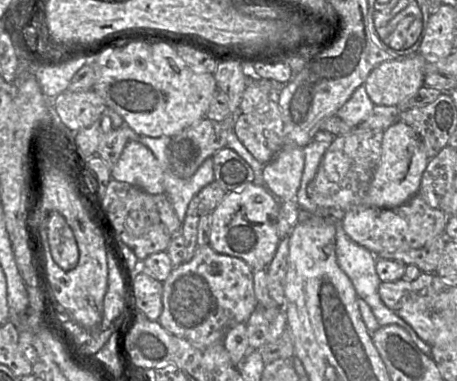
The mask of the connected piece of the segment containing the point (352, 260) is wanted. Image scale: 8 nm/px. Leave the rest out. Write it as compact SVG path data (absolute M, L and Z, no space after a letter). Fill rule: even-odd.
M331 220L331 222L334 223L336 230L335 251L337 263L351 280L358 298L364 300L370 306L380 326L386 326L389 324L396 324L401 326L411 335L413 341L420 348L420 350L429 357L431 357L431 345L425 342L424 340L418 338L413 329L382 302L378 293L378 289L382 281L380 280L376 272L376 262L379 257L377 257L365 247L354 242L344 231L340 221Z

